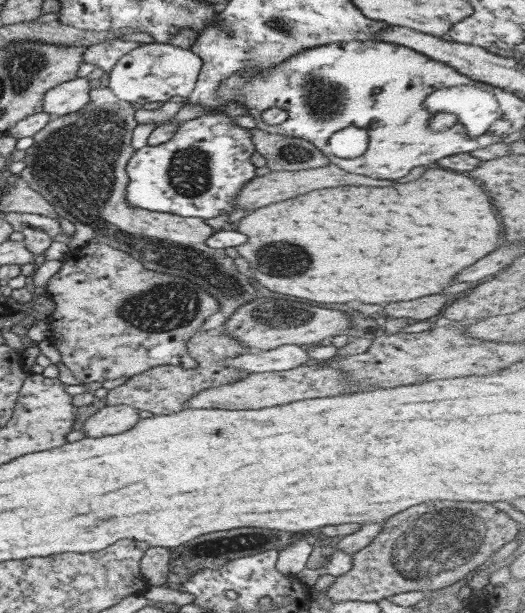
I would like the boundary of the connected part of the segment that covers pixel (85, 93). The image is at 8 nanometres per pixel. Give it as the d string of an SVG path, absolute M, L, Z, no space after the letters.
M87 77L61 82L43 94L41 112L57 116L77 112L89 102L89 90L91 86Z

